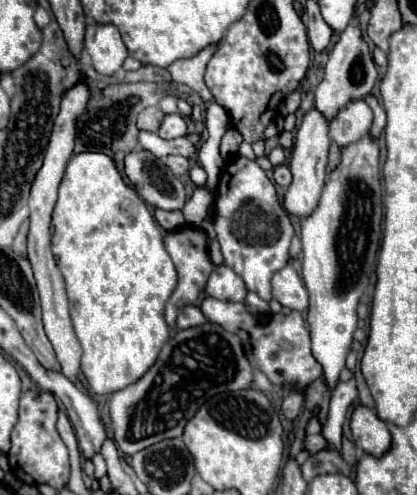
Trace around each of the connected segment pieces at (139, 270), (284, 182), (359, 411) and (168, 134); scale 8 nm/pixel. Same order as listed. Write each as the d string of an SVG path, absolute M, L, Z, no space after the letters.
M81 152L67 164L53 212L53 256L67 284L67 298L75 334L83 346L81 370L91 392L111 394L133 384L155 364L163 344L169 340L165 302L177 284L177 272L163 246L163 234L147 204L129 188L115 162L101 152Z
M281 164L281 166L277 166L275 168L275 172L273 172L273 178L275 178L275 182L279 184L279 186L283 186L283 188L289 188L289 184L291 184L291 172L289 172L289 168L285 166L285 164Z
M357 406L351 414L351 434L353 442L367 454L381 456L391 446L391 434L383 420L377 418L375 410L367 406Z
M167 114L157 134L159 134L161 138L165 138L165 140L185 136L185 134L187 134L187 124L185 124L185 120L183 120L181 114Z

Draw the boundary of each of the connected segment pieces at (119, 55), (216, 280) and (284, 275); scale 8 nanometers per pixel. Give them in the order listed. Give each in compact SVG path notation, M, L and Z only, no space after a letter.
M87 24L83 44L91 56L93 68L103 76L115 74L127 58L127 48L113 24Z
M225 264L213 268L205 292L217 300L229 300L229 302L243 302L247 296L247 288L243 280Z
M285 266L283 270L279 270L273 280L271 280L271 286L273 286L273 298L289 308L289 310L299 310L299 312L305 312L307 306L309 306L309 296L307 296L307 288L301 280L301 276L293 270L293 266Z

